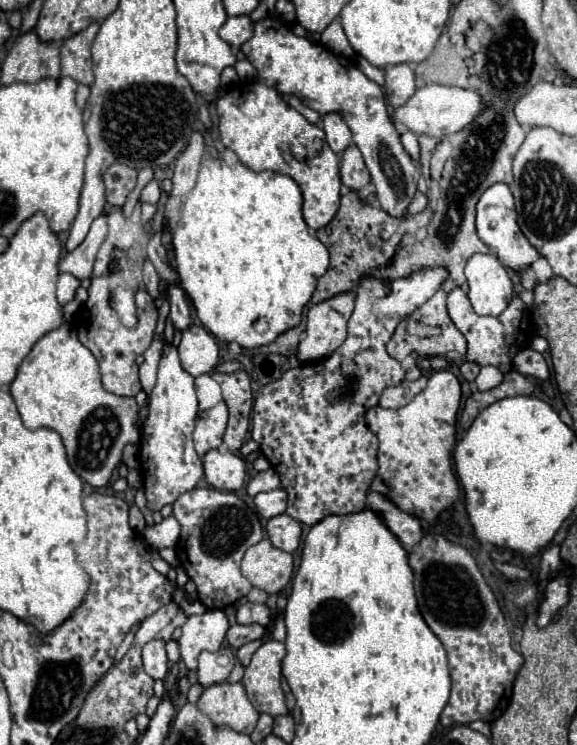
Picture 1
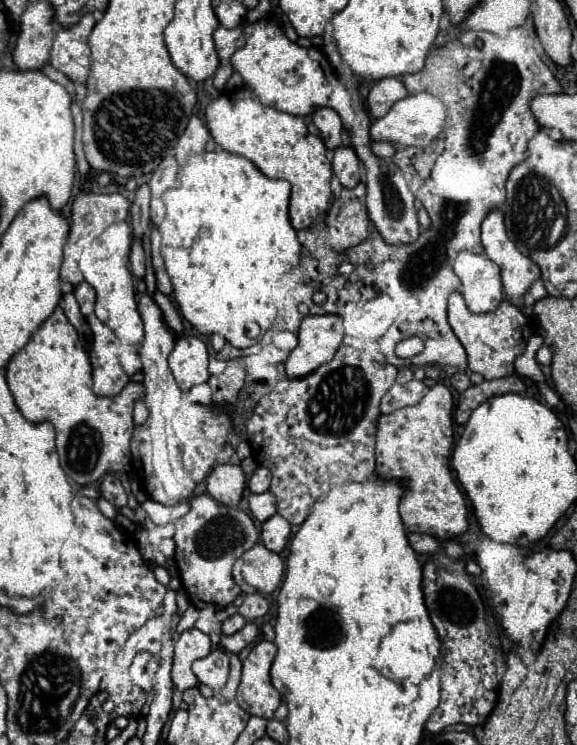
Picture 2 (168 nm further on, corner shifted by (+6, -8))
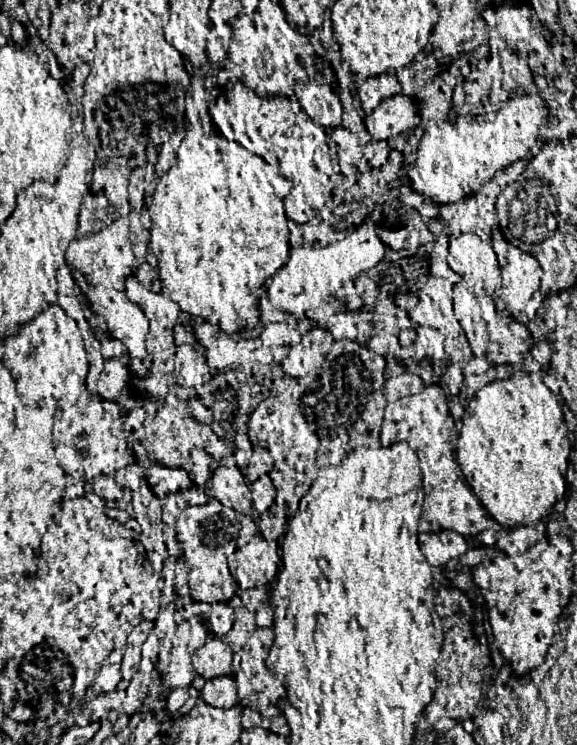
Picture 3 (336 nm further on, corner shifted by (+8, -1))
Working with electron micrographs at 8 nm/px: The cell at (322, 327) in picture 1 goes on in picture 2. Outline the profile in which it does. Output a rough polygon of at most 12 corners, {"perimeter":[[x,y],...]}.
{"perimeter":[[308,315],[286,361],[290,379],[330,361],[344,337],[338,315]]}

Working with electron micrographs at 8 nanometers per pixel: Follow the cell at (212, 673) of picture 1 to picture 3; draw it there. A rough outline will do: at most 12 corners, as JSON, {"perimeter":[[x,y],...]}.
{"perimeter":[[210,638],[192,654],[192,666],[206,680],[232,666],[232,650]]}

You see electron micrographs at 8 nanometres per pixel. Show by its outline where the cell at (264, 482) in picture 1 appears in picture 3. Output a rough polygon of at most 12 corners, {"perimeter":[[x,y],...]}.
{"perimeter":[[264,448],[254,450],[246,478],[256,478],[268,474],[272,468],[270,454]]}

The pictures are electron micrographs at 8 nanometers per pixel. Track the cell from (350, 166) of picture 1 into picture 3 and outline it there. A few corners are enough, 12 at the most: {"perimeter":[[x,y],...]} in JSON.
{"perimeter":[[337,127],[328,135],[340,174],[361,169],[364,147]]}

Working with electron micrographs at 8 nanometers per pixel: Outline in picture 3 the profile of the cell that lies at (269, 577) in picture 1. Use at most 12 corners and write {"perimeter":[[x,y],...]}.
{"perimeter":[[254,534],[228,556],[236,584],[264,586],[278,546]]}

